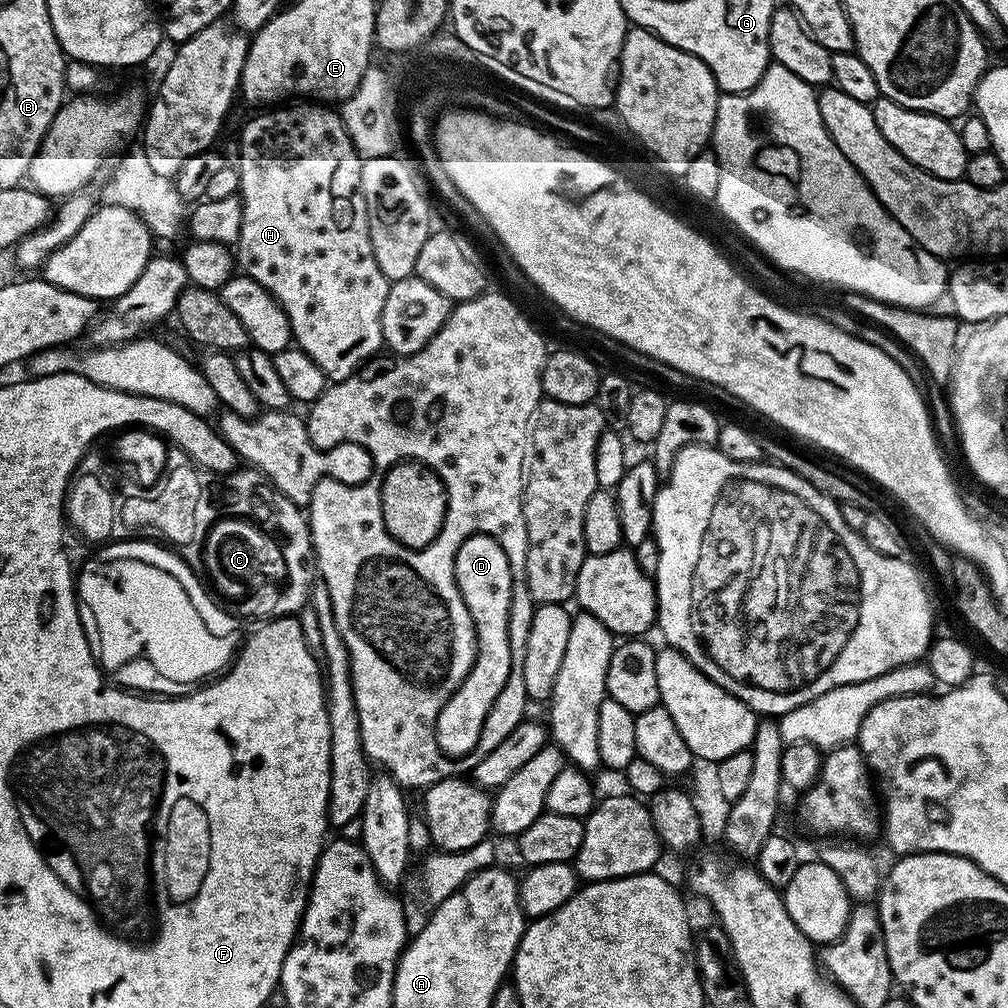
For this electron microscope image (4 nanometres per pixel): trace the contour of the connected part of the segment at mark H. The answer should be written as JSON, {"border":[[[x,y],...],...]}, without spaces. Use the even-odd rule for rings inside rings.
{"border":[[[288,102],[283,106],[272,106],[267,110],[257,111],[260,113],[258,113],[253,120],[246,121],[244,129],[240,132],[240,161],[238,161],[238,167],[240,170],[240,191],[238,195],[242,202],[242,230],[240,231],[240,236],[236,239],[234,245],[234,260],[238,265],[239,271],[243,273],[243,275],[254,278],[254,282],[266,286],[266,290],[277,302],[279,302],[282,306],[282,310],[286,310],[286,318],[292,327],[292,338],[295,347],[301,348],[306,355],[310,358],[314,358],[314,362],[318,362],[318,366],[322,366],[324,375],[328,377],[329,381],[335,382],[338,380],[345,380],[345,378],[352,375],[352,373],[355,372],[361,364],[373,359],[373,357],[381,351],[382,345],[384,344],[384,335],[382,334],[382,306],[386,306],[386,294],[388,293],[388,285],[390,282],[384,277],[382,270],[378,270],[378,262],[374,262],[374,250],[370,246],[370,230],[368,229],[368,219],[366,218],[366,202],[362,198],[362,190],[360,189],[360,166],[362,163],[362,157],[352,144],[352,140],[345,128],[345,123],[341,120],[341,113],[336,110],[331,112],[331,110],[333,110],[331,107],[325,106],[320,102],[312,102],[316,104],[300,103],[304,102]]]}

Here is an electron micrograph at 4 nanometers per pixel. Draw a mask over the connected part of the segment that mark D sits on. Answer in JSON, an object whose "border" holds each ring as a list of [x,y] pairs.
{"border":[[[472,535],[455,556],[455,580],[471,620],[475,622],[476,662],[436,719],[436,741],[440,751],[449,759],[460,759],[477,745],[488,712],[509,677],[513,654],[509,640],[513,574],[504,547],[490,535]]]}

